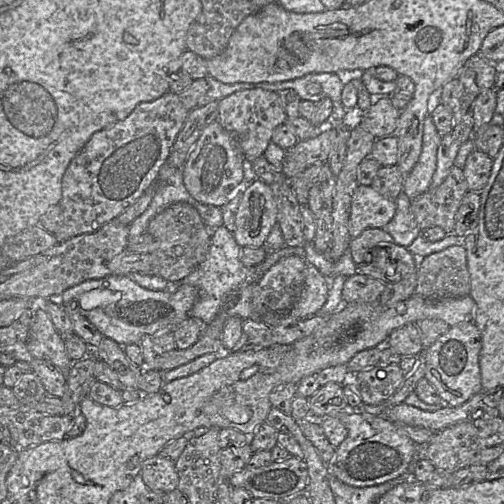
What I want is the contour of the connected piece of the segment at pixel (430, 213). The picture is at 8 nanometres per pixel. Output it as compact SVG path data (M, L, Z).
M452 166L441 185L411 200L411 211L418 228L422 231L438 226L447 234L453 234L456 213L467 191L463 169Z

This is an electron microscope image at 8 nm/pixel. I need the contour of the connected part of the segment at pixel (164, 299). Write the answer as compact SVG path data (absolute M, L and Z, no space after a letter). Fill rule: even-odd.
M108 275L72 286L55 300L64 308L77 308L104 337L126 346L138 344L144 335L153 336L160 330L173 333L190 316L197 299L198 290L188 283L170 283L166 290L152 291L139 286L129 276Z

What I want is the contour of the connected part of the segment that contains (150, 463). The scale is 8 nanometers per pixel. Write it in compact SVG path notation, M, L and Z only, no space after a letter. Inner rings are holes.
M158 454L143 462L140 475L150 491L170 492L178 485L175 461Z

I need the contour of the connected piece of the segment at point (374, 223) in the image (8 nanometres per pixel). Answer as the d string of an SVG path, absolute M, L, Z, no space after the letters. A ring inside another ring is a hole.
M359 185L352 197L348 229L351 238L368 228L382 228L395 215L395 200L378 193L371 185Z

